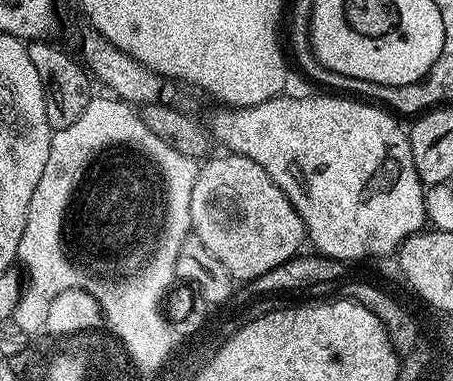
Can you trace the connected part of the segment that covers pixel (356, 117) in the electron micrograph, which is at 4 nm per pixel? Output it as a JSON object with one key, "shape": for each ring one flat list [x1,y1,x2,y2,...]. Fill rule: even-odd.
{"shape":[[324,95,328,97,288,96,271,97,270,100,257,105,220,107,220,110,209,121,206,121,206,128,210,132,213,142,220,144,221,141,227,152,237,153,246,159,254,159,254,163,258,163,258,167,262,167,266,171,266,175,270,175,270,179,274,179,274,183,278,183,278,187,282,187,286,199,290,199,290,203,296,208,302,219,304,232,310,245,312,241,311,248,319,253,321,257,333,257,339,261,351,263,351,261,364,261,367,257,384,257,387,253,395,254,400,246,404,244,406,238,413,237,414,234,421,232,426,225,424,211,426,186,421,183,418,171,412,162,408,133,405,130,400,130,400,125,396,122,399,120,389,110,363,99,353,99,348,95]]}

